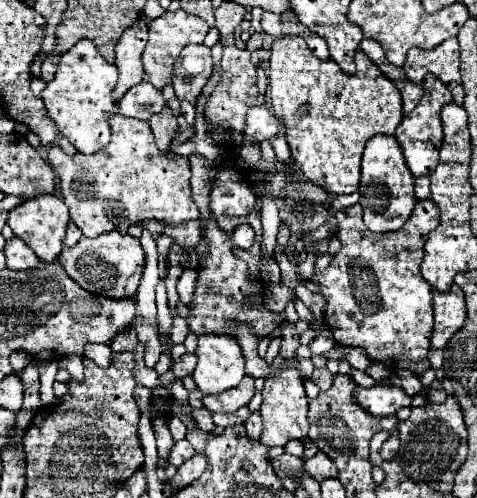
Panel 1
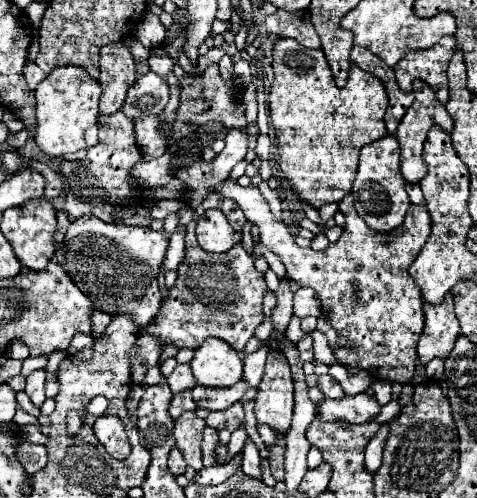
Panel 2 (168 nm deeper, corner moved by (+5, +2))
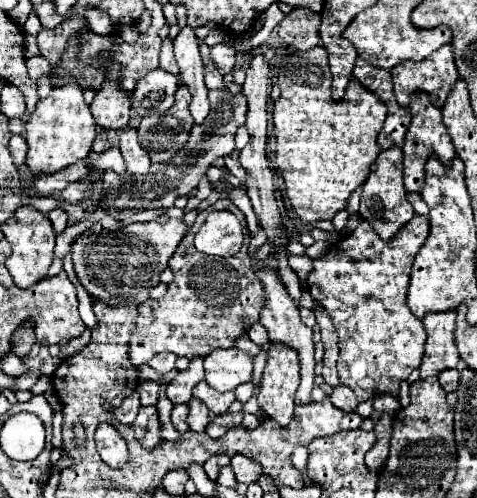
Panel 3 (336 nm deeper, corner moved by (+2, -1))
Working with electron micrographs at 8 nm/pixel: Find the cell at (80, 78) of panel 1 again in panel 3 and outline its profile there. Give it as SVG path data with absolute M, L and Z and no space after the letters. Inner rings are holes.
M65 83L53 87L49 97L37 101L37 109L25 123L25 141L29 147L25 163L35 175L61 171L89 155L95 135L97 135L97 123L91 115L91 107L85 103L83 89L77 83Z

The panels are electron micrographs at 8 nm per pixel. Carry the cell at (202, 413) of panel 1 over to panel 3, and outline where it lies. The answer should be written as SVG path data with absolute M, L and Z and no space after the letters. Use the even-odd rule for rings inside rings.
M217 453L217 455L211 455L211 457L205 461L203 469L205 469L205 473L209 475L209 479L211 479L211 481L215 481L215 479L217 479L219 469L221 469L223 465L227 465L229 461L231 461L231 457L229 457L227 453Z

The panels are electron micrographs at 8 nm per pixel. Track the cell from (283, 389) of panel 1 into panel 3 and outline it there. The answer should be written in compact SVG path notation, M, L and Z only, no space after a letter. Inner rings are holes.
M269 345L267 365L257 395L259 407L279 425L287 425L295 409L295 391L299 387L299 359L291 347Z

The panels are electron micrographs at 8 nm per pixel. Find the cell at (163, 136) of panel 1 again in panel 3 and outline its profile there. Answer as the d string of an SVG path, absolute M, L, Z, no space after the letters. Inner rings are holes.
M125 127L119 135L119 149L125 157L125 165L127 171L131 175L145 175L151 167L151 159L147 155L147 149L141 147L141 143L137 141L137 129L133 127Z

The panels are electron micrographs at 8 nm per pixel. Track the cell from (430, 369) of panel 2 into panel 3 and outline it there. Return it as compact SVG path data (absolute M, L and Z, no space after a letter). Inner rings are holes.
M445 369L439 373L439 381L441 387L445 391L455 391L455 387L459 385L459 369Z

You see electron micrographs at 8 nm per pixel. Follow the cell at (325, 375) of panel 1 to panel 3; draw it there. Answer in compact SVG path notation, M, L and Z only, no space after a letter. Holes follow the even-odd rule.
M337 385L335 389L333 389L333 393L331 393L331 403L335 405L335 407L339 407L339 409L343 409L343 411L355 411L355 407L357 407L357 397L355 397L355 393L349 389L349 387L345 387L345 385Z

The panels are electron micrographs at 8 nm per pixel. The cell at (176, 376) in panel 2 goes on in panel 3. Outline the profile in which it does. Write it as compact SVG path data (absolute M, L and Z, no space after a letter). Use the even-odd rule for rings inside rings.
M191 359L191 365L185 371L179 371L177 377L167 385L167 397L173 403L189 403L191 389L203 381L203 359Z

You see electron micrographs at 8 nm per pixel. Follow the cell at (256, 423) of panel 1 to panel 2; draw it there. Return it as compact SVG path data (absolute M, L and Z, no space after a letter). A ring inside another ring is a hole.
M248 438L244 444L244 462L242 462L242 472L246 476L252 476L256 480L262 480L262 472L260 472L260 454L256 444Z

